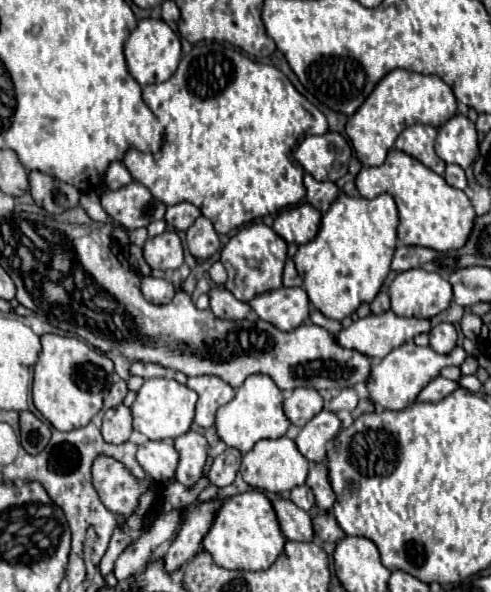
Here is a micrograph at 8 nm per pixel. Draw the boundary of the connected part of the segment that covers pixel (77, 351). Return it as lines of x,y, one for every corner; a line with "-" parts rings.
44,334
40,340
42,352
34,366
32,384
34,406
56,430
68,432
86,426
92,420
92,416
102,410
102,400
112,386
112,360
106,354
92,350
78,338

